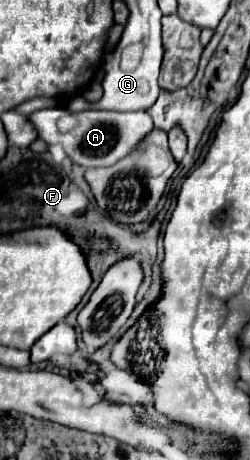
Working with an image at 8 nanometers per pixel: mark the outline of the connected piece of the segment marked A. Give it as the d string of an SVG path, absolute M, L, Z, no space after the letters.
M65 107L43 109L29 117L43 141L47 145L61 145L73 163L83 167L109 167L121 157L127 157L137 149L137 145L153 131L153 121L145 111L133 113L113 113L113 111L81 111L71 113Z

